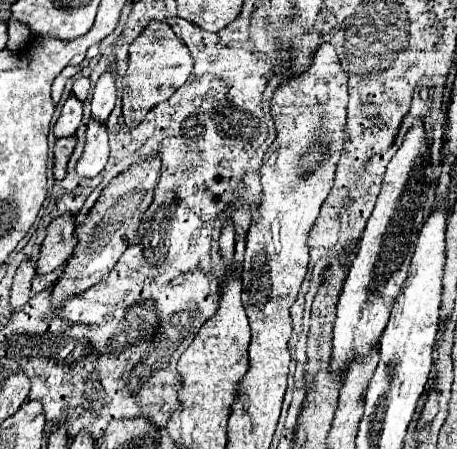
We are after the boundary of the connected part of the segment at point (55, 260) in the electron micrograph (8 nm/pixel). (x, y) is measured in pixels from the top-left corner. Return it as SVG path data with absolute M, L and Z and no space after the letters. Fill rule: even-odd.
M65 212L63 216L55 218L47 228L47 238L37 260L37 274L47 274L59 268L71 256L75 244L75 216L71 212Z

